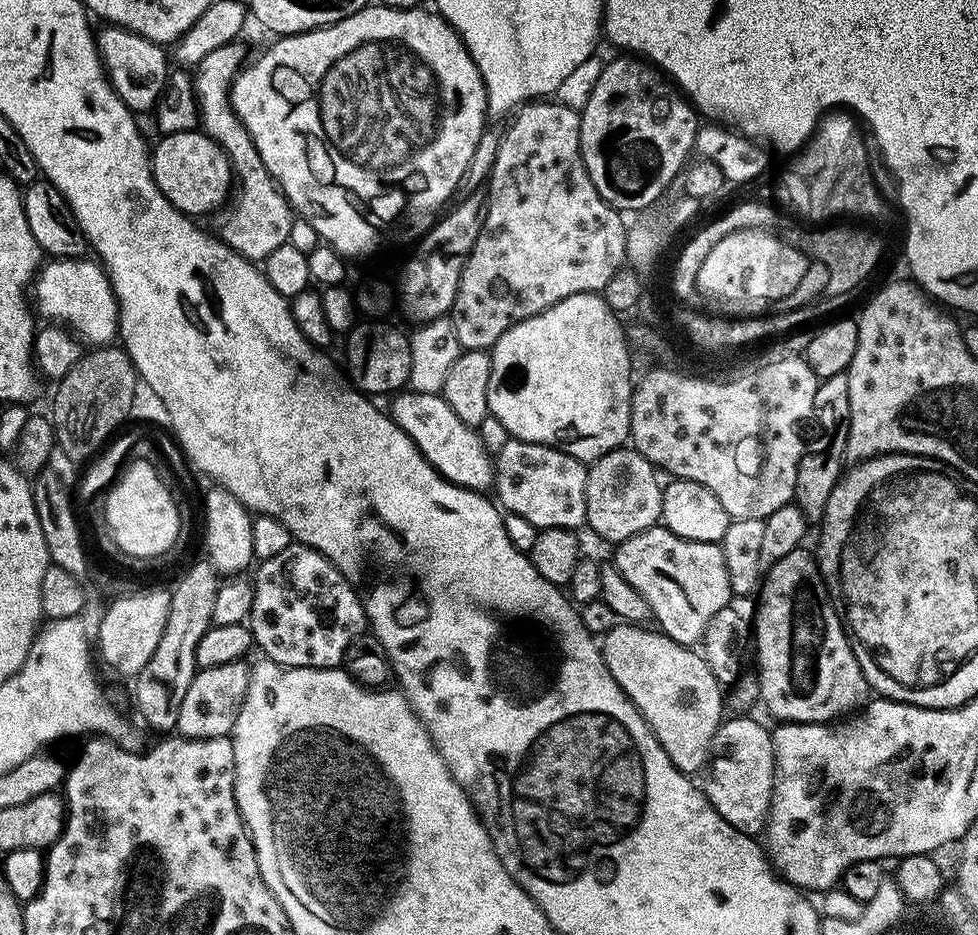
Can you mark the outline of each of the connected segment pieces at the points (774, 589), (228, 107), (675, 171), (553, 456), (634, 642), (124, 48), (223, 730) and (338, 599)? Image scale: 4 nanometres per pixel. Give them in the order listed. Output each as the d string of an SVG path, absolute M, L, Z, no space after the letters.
M799 547L786 554L781 561L767 569L763 577L758 592L760 605L756 608L756 620L754 616L754 660L760 663L758 679L762 708L773 716L773 721L823 724L859 709L865 703L864 695L869 695L870 689L854 658L836 605L828 594L828 586L820 572L817 557L804 551L803 547Z
M235 40L216 48L213 52L208 52L195 67L193 84L201 117L210 116L209 136L227 154L238 183L235 193L236 204L230 216L228 243L248 260L262 262L270 252L274 252L278 246L286 244L291 239L296 215L295 209L266 170L261 155L253 145L252 135L246 130L245 124L238 118L232 106L232 85L246 56L246 50L240 43L241 41Z
M620 54L617 60L612 60L596 76L596 81L592 84L592 89L588 92L588 101L580 112L580 158L584 161L586 170L590 174L590 182L594 182L594 190L612 208L616 208L621 214L627 212L640 212L643 208L648 208L668 187L672 184L672 179L679 177L683 173L690 157L696 147L696 129L698 127L698 113L691 103L674 87L671 80L660 71L659 68L645 62L640 58L633 58L628 54Z
M509 438L506 446L495 453L495 499L499 507L505 513L512 513L521 518L526 518L527 522L534 525L536 529L543 530L546 528L571 528L580 530L585 527L588 515L586 514L586 482L588 481L589 469L578 458L570 458L557 448L551 448L545 444L535 444Z
M627 622L617 623L614 630L610 630L603 636L602 651L608 673L614 678L614 682L618 682L618 686L628 695L632 705L642 714L642 718L658 738L662 750L666 750L672 765L678 771L689 774L696 774L700 767L703 769L709 763L712 739L720 729L722 717L725 715L724 704L726 708L725 693L724 696L720 693L723 692L722 686L714 678L703 655L695 647L674 642L674 638L665 636L659 630L651 632L648 626Z
M104 26L101 27L101 32L99 29L98 35L96 36L96 49L100 51L100 62L104 66L104 74L108 77L110 83L112 83L112 89L118 94L118 98L122 98L122 102L126 105L133 114L141 114L140 112L148 112L151 113L153 109L155 109L156 105L160 103L160 97L164 94L164 89L168 86L168 77L170 75L170 67L168 68L168 58L170 62L170 56L168 56L163 47L158 44L154 44L149 40L146 40L139 36L138 34L134 34L133 32L128 32L125 28L117 28L115 26Z
M244 660L226 662L222 666L202 668L190 682L186 698L182 698L182 710L178 710L175 731L194 740L209 740L219 736L231 737L232 727L244 705L252 674Z
M291 542L286 550L274 558L259 561L255 572L256 598L250 609L250 627L255 647L261 648L264 651L261 653L267 659L273 660L283 669L340 668L350 642L369 627L364 602L356 585L340 573L330 558L299 542Z

